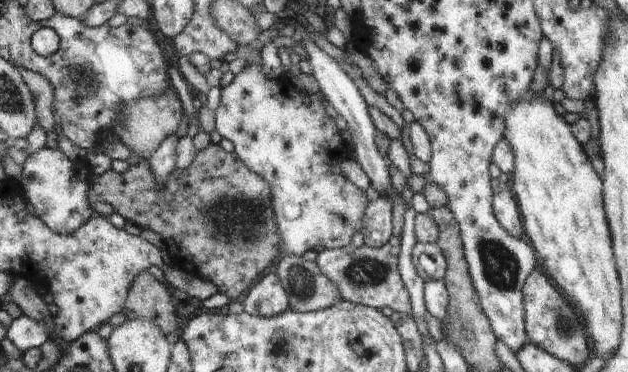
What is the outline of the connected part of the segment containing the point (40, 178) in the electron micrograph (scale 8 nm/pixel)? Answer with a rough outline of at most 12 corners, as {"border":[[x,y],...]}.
{"border":[[45,147],[23,164],[19,186],[57,235],[96,214],[91,185]]}

